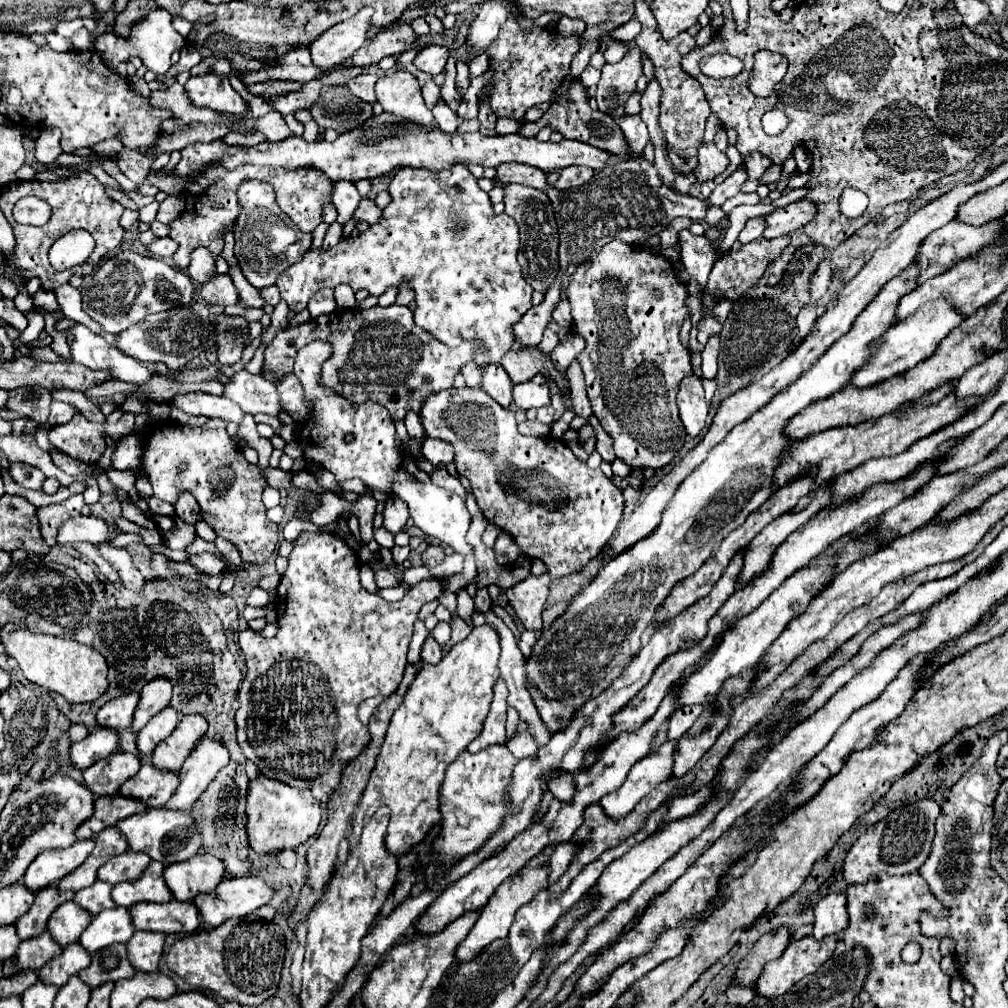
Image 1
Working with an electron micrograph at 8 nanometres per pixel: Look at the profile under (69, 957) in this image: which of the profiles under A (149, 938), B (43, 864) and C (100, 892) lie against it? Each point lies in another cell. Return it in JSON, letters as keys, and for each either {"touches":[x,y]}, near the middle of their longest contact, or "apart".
{"A":"apart","B":"apart","C":"apart"}

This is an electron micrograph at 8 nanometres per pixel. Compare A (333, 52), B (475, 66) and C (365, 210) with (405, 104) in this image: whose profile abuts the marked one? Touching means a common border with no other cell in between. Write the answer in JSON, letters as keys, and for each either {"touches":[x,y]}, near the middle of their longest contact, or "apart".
{"A":"apart","B":"apart","C":"apart"}

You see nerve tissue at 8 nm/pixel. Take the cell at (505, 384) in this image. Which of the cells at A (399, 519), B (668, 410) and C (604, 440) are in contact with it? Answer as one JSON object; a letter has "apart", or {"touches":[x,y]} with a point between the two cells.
{"A":"apart","B":"apart","C":"apart"}

